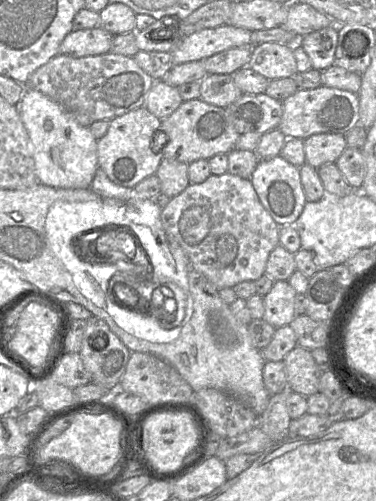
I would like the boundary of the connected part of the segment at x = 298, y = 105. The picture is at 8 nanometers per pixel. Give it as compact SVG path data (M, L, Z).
M320 86L315 89L299 89L282 101L282 117L277 127L287 138L302 140L318 133L346 134L358 124L359 98L356 93Z

